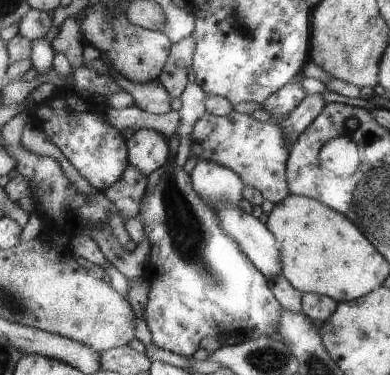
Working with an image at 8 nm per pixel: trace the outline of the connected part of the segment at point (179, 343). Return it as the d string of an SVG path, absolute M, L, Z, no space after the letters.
M173 160L151 195L143 196L138 219L152 243L150 260L145 264L152 285L145 319L156 346L187 357L199 351L207 335L219 338L224 333L248 329L263 338L278 333L284 306L272 290L271 281L257 269L237 239L224 230L218 215L196 192L192 177L174 169Z

